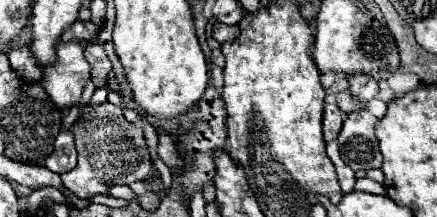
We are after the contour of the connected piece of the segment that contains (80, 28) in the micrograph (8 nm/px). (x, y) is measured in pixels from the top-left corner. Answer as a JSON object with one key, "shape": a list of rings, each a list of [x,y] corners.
{"shape":[[[76,22],[74,26],[70,26],[70,30],[66,30],[66,34],[62,34],[64,42],[70,40],[78,40],[78,42],[92,42],[96,38],[96,26],[92,22]]]}

